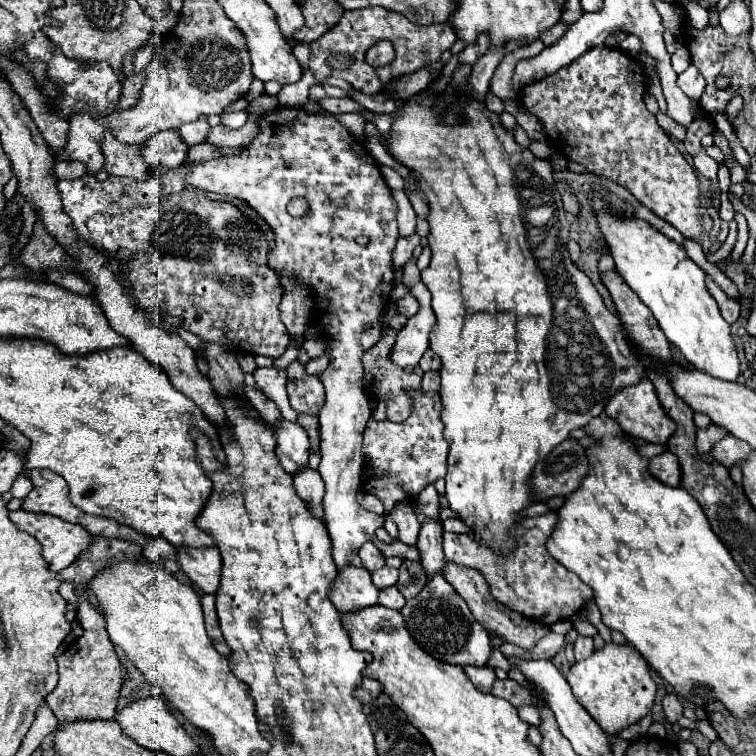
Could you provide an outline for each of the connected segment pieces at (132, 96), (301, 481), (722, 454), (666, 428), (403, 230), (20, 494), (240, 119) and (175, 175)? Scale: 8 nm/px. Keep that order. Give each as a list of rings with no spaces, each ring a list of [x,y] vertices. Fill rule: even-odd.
[[[144,73],[138,75],[130,75],[126,77],[122,83],[122,99],[118,103],[118,107],[132,107],[138,103],[140,99],[140,89],[144,85]]]
[[[310,467],[302,469],[300,473],[294,475],[294,487],[298,497],[306,503],[308,511],[324,521],[324,507],[322,507],[322,497],[324,497],[324,481],[318,471],[312,471]]]
[[[728,435],[728,437],[724,437],[722,441],[720,441],[720,445],[716,445],[716,449],[712,449],[710,453],[716,457],[716,459],[720,459],[720,463],[724,463],[726,467],[730,467],[730,465],[734,465],[734,463],[742,463],[748,455],[750,455],[750,445],[746,443],[746,441],[740,441],[740,439],[736,439],[736,437],[732,437],[732,435]]]
[[[646,379],[646,381],[640,381],[638,385],[632,385],[628,389],[622,389],[620,393],[616,393],[608,405],[606,405],[606,415],[612,417],[614,421],[620,423],[620,427],[630,435],[630,437],[636,437],[636,439],[642,439],[646,443],[662,443],[666,445],[666,441],[672,437],[672,433],[676,431],[676,423],[664,413],[658,397],[656,397],[656,391],[654,391],[654,385]]]
[[[392,191],[394,199],[398,203],[398,229],[400,229],[400,237],[410,237],[414,235],[416,229],[416,213],[408,201],[408,197],[404,195],[404,191]]]
[[[20,473],[20,475],[16,477],[16,481],[14,481],[10,493],[12,493],[12,497],[24,499],[24,497],[30,493],[30,489],[32,489],[32,483],[28,481],[28,475],[26,475],[26,473]]]
[[[222,111],[222,113],[220,113],[222,125],[226,125],[226,119],[228,119],[228,127],[230,127],[230,129],[238,129],[238,127],[244,125],[244,111],[230,111],[230,113]]]
[[[180,167],[178,171],[166,171],[162,193],[164,193],[164,195],[168,195],[168,193],[182,191],[182,189],[186,187],[186,185],[184,185],[184,173],[186,173],[186,169],[184,169],[184,167]]]

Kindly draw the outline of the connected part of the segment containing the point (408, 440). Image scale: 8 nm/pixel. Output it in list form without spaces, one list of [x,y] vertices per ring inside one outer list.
[[[410,391],[412,397],[412,413],[402,423],[392,421],[374,421],[370,417],[364,429],[364,465],[368,467],[368,477],[364,481],[362,473],[362,491],[378,497],[384,503],[386,513],[394,509],[396,503],[406,499],[414,499],[426,485],[434,485],[438,479],[446,475],[448,463],[448,443],[442,437],[442,421],[440,421],[440,395],[436,391]]]

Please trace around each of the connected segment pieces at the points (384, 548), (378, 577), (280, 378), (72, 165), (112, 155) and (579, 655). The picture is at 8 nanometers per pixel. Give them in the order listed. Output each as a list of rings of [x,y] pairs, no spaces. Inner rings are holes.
[[[372,537],[372,543],[382,551],[382,555],[386,553],[386,557],[402,557],[402,559],[420,559],[420,553],[416,547],[408,547],[402,541],[392,541],[388,545],[384,545],[378,537]]]
[[[382,567],[378,569],[376,573],[372,573],[372,581],[378,589],[386,589],[386,587],[392,587],[396,581],[398,581],[398,569],[394,567]]]
[[[260,367],[254,371],[254,381],[262,393],[272,399],[286,421],[296,421],[298,414],[292,409],[287,394],[287,372],[274,367]]]
[[[56,161],[56,177],[58,179],[76,179],[84,175],[84,165],[78,161]]]
[[[110,129],[104,131],[100,147],[104,153],[104,171],[108,175],[144,181],[156,173],[156,169],[148,167],[142,159],[144,145],[124,145],[112,135]]]
[[[578,637],[576,643],[574,643],[574,655],[576,655],[576,661],[582,661],[586,657],[590,657],[594,653],[594,645],[592,645],[592,639],[590,637]]]

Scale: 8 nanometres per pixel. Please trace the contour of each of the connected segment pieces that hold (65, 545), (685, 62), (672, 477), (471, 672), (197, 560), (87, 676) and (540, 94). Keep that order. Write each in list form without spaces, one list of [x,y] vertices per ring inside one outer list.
[[[12,511],[10,519],[20,531],[34,535],[42,545],[42,557],[54,573],[72,565],[92,543],[92,535],[74,523],[54,519],[44,513]]]
[[[677,49],[671,56],[671,65],[677,75],[682,73],[690,65],[690,53],[688,49]]]
[[[670,451],[650,459],[650,473],[660,479],[662,483],[670,485],[670,487],[680,487],[680,477],[682,477],[682,471],[680,471],[680,463],[678,463],[678,457]]]
[[[466,665],[464,667],[464,673],[468,675],[468,679],[474,683],[476,689],[484,691],[484,693],[490,693],[494,681],[496,681],[496,675],[494,675],[494,669],[490,667],[474,667],[474,665]]]
[[[216,547],[180,549],[176,551],[176,561],[190,581],[196,583],[204,593],[216,593],[222,571],[222,557]]]
[[[80,597],[80,607],[76,613],[80,625],[84,627],[84,635],[70,643],[62,655],[58,655],[58,685],[46,697],[52,713],[62,721],[76,719],[114,719],[116,701],[126,677],[122,663],[114,651],[114,645],[106,633],[106,621],[96,613],[96,609]]]
[[[592,47],[568,67],[556,73],[520,87],[520,99],[526,109],[536,115],[548,133],[550,145],[558,149],[568,161],[580,163],[590,173],[606,177],[622,187],[626,187],[644,207],[674,225],[684,237],[698,239],[702,235],[700,225],[700,187],[694,169],[688,165],[684,155],[672,143],[672,139],[660,129],[656,117],[644,105],[646,93],[646,71],[642,65],[628,57],[616,47]]]

